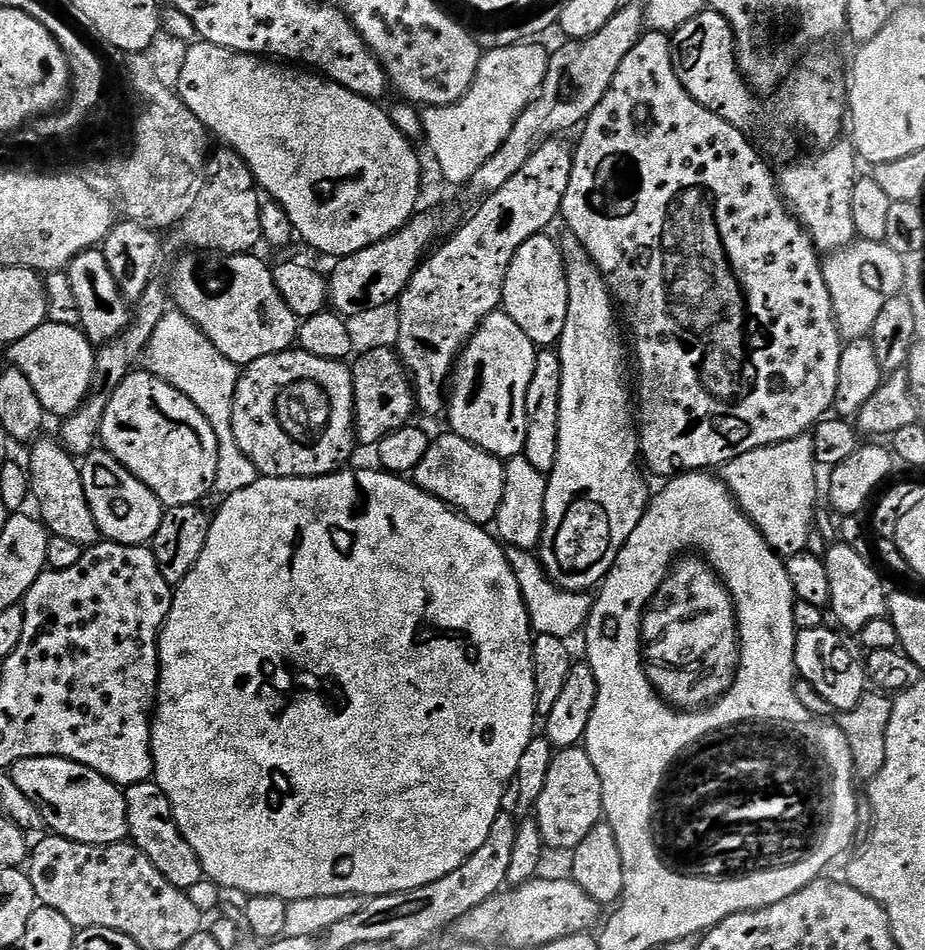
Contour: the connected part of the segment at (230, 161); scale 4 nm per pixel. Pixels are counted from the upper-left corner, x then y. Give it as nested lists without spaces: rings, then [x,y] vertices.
[[[227,146],[221,149],[221,152],[211,153],[210,171],[199,189],[200,197],[198,192],[190,211],[178,225],[178,233],[180,232],[181,242],[188,248],[201,248],[204,252],[224,252],[225,257],[242,256],[261,247],[262,196],[244,159]]]

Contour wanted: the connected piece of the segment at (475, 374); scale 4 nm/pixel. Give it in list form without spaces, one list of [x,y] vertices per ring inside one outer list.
[[[503,310],[490,313],[490,315],[480,323],[480,328],[468,339],[468,343],[464,346],[464,351],[456,358],[456,363],[450,377],[450,395],[446,400],[447,427],[451,429],[451,431],[458,433],[462,438],[466,438],[466,442],[474,442],[474,446],[478,446],[482,450],[486,450],[495,456],[507,458],[521,455],[526,446],[526,390],[530,390],[530,382],[534,378],[537,351],[537,345],[532,344],[530,338],[526,338],[526,333],[519,328],[518,322],[514,322],[514,318],[510,318]]]

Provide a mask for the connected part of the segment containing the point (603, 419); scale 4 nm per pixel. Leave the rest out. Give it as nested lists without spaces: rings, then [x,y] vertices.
[[[568,234],[565,237],[562,240],[562,251],[564,269],[568,275],[568,305],[566,326],[558,341],[562,370],[558,458],[554,470],[548,476],[546,514],[538,557],[545,574],[562,591],[587,593],[607,576],[622,546],[626,546],[630,534],[634,534],[634,526],[642,522],[644,511],[648,508],[650,491],[640,465],[640,433],[634,419],[634,400],[628,397],[628,384],[624,381],[626,344],[620,341],[620,332],[616,329],[618,312],[612,294],[608,291],[604,275],[588,257],[588,251],[576,241],[575,236]]]

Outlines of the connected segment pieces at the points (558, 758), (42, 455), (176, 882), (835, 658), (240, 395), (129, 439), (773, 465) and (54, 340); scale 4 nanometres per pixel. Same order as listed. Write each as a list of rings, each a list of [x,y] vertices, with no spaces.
[[[577,746],[559,749],[552,757],[542,798],[538,798],[534,809],[545,845],[549,849],[576,848],[578,842],[582,842],[582,838],[586,838],[586,834],[590,834],[590,830],[601,823],[603,814],[602,778],[598,778],[598,770],[594,770],[594,762],[590,762],[587,748]]]
[[[40,438],[31,445],[32,457],[26,460],[28,478],[32,482],[31,495],[34,504],[40,507],[39,519],[52,536],[67,538],[69,542],[78,542],[82,546],[91,546],[101,539],[100,527],[96,525],[86,490],[82,486],[82,474],[77,457],[69,454],[59,439]]]
[[[143,780],[137,784],[130,784],[124,788],[126,798],[126,818],[128,819],[128,834],[131,843],[136,845],[154,866],[158,866],[158,871],[162,873],[162,878],[170,882],[170,886],[178,886],[183,892],[187,892],[192,886],[199,884],[205,879],[202,870],[202,862],[198,862],[198,854],[182,838],[182,830],[174,822],[174,814],[170,806],[170,798],[152,780]]]
[[[825,626],[818,630],[802,630],[796,634],[796,670],[804,680],[837,713],[854,710],[866,691],[866,664],[861,653],[851,648],[845,637],[835,627]]]
[[[289,350],[278,354],[270,354],[266,358],[258,358],[258,362],[247,365],[241,371],[240,380],[236,384],[232,429],[234,430],[234,438],[238,438],[238,446],[242,446],[242,454],[246,454],[246,458],[250,458],[250,462],[254,462],[260,476],[329,476],[331,472],[341,471],[347,465],[344,463],[351,458],[352,451],[358,448],[351,367],[338,360],[314,358],[314,354],[299,350]]]
[[[133,370],[112,391],[108,398],[106,414],[102,418],[100,440],[103,451],[109,452],[122,466],[126,466],[142,483],[160,499],[165,509],[178,506],[199,505],[216,486],[218,474],[218,438],[206,422],[202,410],[190,402],[174,386],[162,382],[147,370]]]
[[[805,434],[781,444],[750,450],[722,469],[722,479],[733,501],[752,519],[756,529],[781,558],[805,551],[807,539],[814,529],[818,515],[816,464],[811,435]]]
[[[47,320],[33,333],[9,345],[5,352],[10,359],[8,361],[28,377],[45,413],[51,417],[71,416],[84,404],[92,389],[96,356],[95,347],[83,329],[78,326],[61,326]]]

